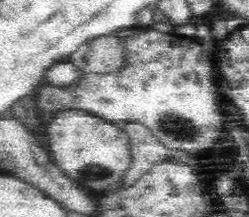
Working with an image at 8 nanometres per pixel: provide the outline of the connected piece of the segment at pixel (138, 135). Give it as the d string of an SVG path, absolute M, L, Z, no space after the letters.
M125 120L120 123L129 136L132 162L130 170L123 177L124 185L133 186L148 171L153 162L167 157L190 163L191 160L181 151L167 150L153 132L141 121Z

